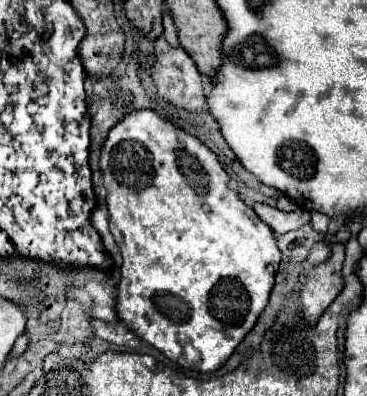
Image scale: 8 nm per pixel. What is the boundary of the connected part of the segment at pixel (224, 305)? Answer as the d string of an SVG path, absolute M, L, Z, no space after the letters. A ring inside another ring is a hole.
M139 109L131 111L125 115L113 129L109 131L103 147L101 147L101 173L103 173L103 183L107 189L107 207L109 207L109 221L111 221L111 233L115 237L115 243L121 249L123 255L123 265L121 265L121 281L117 287L117 301L115 301L115 311L119 321L123 321L135 335L139 335L143 341L159 349L165 357L175 361L181 367L195 369L195 371L215 371L219 369L233 349L243 341L243 337L251 331L255 325L259 313L265 309L271 287L275 283L275 271L281 261L281 253L277 249L273 231L269 225L265 225L257 213L247 207L235 191L229 189L229 175L221 167L217 155L203 145L197 137L189 135L187 131L175 127L171 121L159 117L153 109ZM185 345L191 345L191 351L185 353Z

